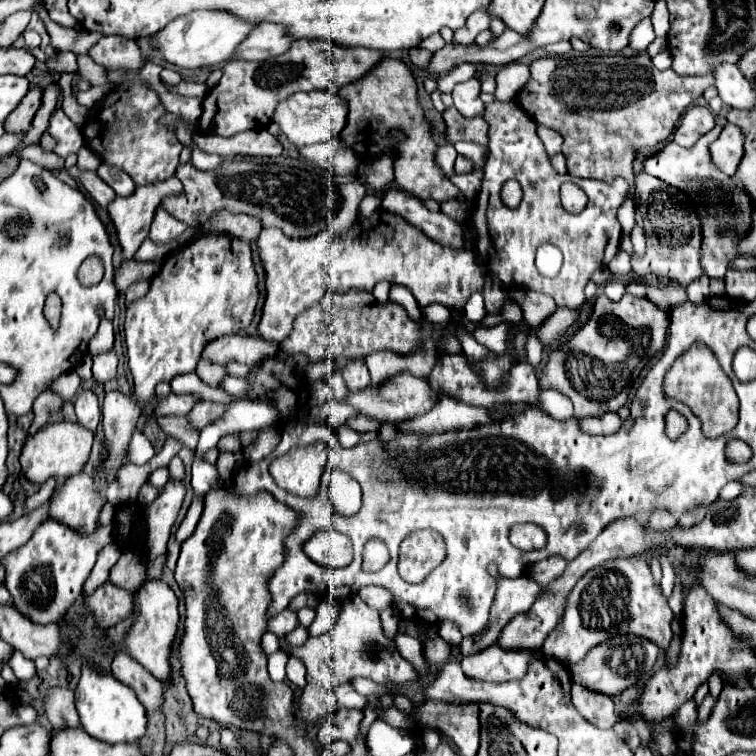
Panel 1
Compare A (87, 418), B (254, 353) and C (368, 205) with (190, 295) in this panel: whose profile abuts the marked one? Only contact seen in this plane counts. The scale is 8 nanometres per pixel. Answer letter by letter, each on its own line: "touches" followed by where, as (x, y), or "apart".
A: touches (101, 414)
B: touches (219, 337)
C: apart

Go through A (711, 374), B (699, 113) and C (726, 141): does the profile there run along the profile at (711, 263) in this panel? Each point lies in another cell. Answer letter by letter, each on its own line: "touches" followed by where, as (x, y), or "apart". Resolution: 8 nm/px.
A: apart
B: touches (695, 141)
C: touches (718, 135)

